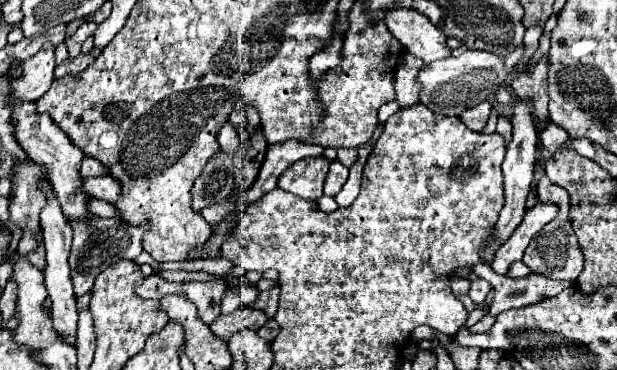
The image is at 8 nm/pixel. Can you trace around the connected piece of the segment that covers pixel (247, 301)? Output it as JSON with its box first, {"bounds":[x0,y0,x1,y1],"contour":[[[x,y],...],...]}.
{"bounds":[226,283,258,307],"contour":[[[226,283],[226,287],[228,287],[228,289],[234,289],[234,291],[238,293],[240,303],[242,303],[244,307],[252,305],[252,303],[256,301],[256,297],[258,297],[258,289],[252,287],[252,285],[238,285],[238,287],[232,287],[230,283]]]}

